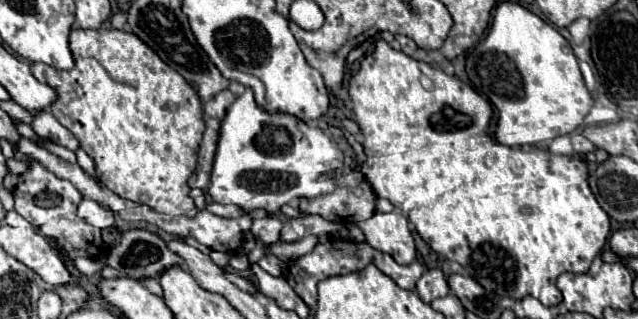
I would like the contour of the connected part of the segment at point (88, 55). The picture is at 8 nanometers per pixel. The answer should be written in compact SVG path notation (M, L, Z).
M99 27L99 29L73 29L69 35L69 45L75 57L75 67L71 71L61 71L55 67L39 67L39 63L35 63L31 67L33 75L41 81L51 85L57 91L57 101L51 105L51 113L57 117L57 121L67 127L81 143L81 147L89 153L89 157L93 157L95 165L97 165L97 177L99 181L103 181L107 185L107 189L111 189L113 193L119 193L119 197L129 199L129 201L137 201L143 203L151 209L155 209L157 213L169 213L169 215L187 215L191 209L195 209L193 199L189 197L189 185L187 179L191 177L191 173L195 171L197 165L197 149L205 131L205 121L203 121L203 103L199 101L199 93L195 93L195 89L179 75L175 73L147 43L139 41L139 37L135 37L135 33L131 31L123 31L123 29L113 29L113 27Z

